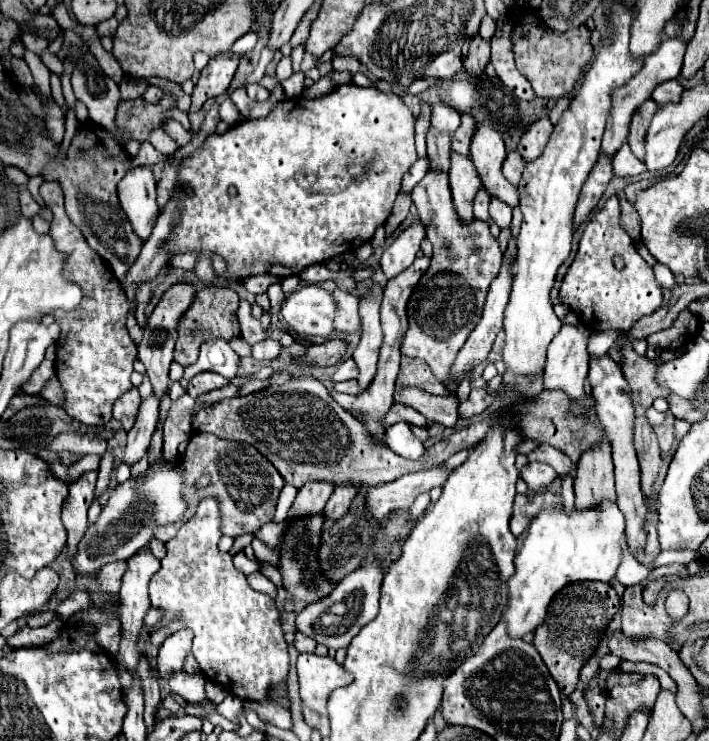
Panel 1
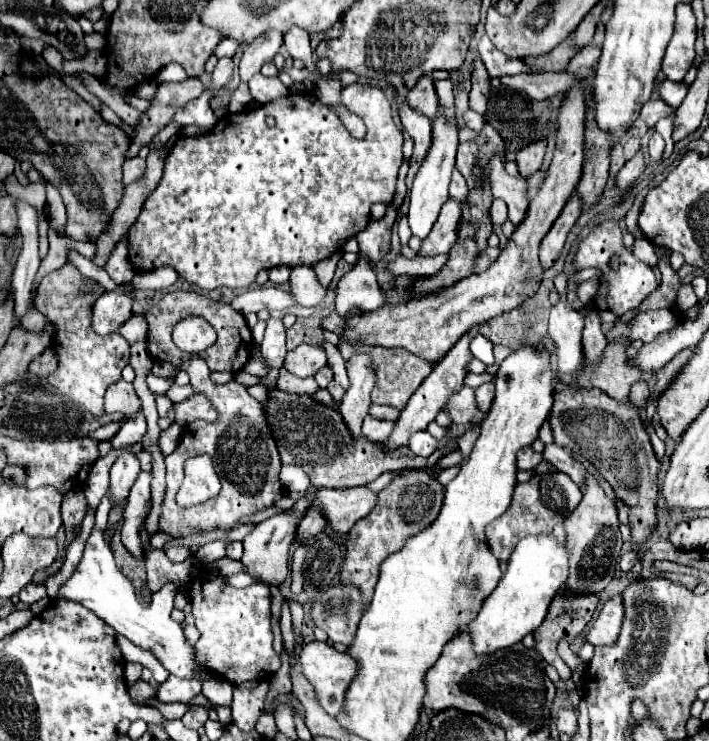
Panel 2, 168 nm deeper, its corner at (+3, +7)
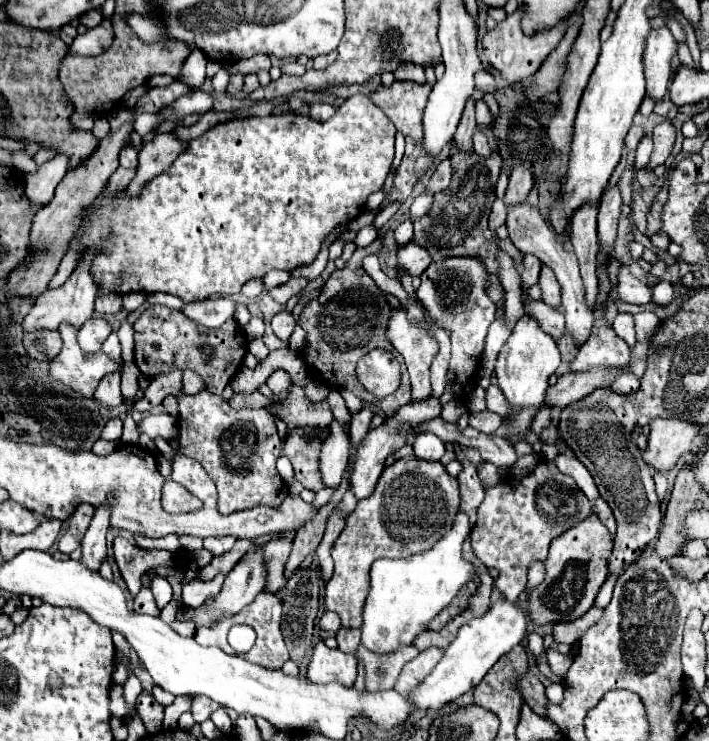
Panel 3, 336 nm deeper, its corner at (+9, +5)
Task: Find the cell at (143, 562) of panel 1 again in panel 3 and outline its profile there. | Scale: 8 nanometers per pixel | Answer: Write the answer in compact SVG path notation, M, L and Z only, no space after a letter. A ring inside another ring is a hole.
M179 535L178 539L182 548L188 549L191 552L195 552L196 550L203 548L203 540L201 538L189 535Z

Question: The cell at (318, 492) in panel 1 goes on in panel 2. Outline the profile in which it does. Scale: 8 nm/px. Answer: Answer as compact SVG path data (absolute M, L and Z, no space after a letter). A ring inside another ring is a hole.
M311 486L307 490L307 496L299 498L289 510L279 512L277 516L271 516L267 520L259 522L253 528L253 532L249 536L245 536L245 540L243 540L245 552L243 552L241 562L243 562L243 566L245 566L245 570L249 574L259 576L259 578L263 578L263 582L269 582L269 584L281 584L285 580L285 576L287 576L287 562L289 562L289 550L291 550L293 540L297 536L297 526L299 526L301 518L305 516L305 512L307 512L307 508L309 508L309 504L311 504L315 494L317 494L317 488Z

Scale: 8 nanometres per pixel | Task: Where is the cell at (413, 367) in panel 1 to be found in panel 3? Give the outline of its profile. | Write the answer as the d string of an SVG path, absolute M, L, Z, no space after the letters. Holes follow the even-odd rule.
M375 240L367 248L357 248L353 258L349 262L345 262L345 268L335 270L329 276L329 280L321 288L321 294L315 300L315 304L305 306L305 310L299 316L299 326L305 330L305 346L301 350L301 358L315 378L331 384L339 392L343 392L343 390L353 392L361 400L381 408L391 418L391 414L395 414L411 398L411 384L409 384L407 370L403 372L399 390L385 398L375 398L373 394L367 394L367 390L363 390L363 386L359 384L359 380L355 376L357 360L361 356L365 356L369 350L373 350L373 348L395 350L385 336L393 308L389 306L387 296L377 288L377 284L371 280L371 276L361 268L361 260L369 254L377 254L379 248L381 248L381 240Z

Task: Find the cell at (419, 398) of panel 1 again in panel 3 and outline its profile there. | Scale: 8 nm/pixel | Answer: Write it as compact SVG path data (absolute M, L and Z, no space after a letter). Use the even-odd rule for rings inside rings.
M483 410L483 412L473 412L469 418L469 426L485 432L485 434L493 434L499 430L503 418L499 418L499 414L491 412L491 410Z

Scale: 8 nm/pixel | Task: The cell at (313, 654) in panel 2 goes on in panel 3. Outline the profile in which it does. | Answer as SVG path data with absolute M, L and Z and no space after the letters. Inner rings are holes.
M319 642L309 662L307 678L315 684L341 682L345 686L353 686L357 678L357 658L341 650L331 650Z

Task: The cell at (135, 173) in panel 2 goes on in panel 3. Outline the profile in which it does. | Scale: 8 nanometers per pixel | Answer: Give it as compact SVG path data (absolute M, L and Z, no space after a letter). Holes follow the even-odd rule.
M125 146L125 148L119 152L119 162L121 162L121 166L135 168L135 166L137 166L137 154L139 154L137 148L133 148L133 146Z

